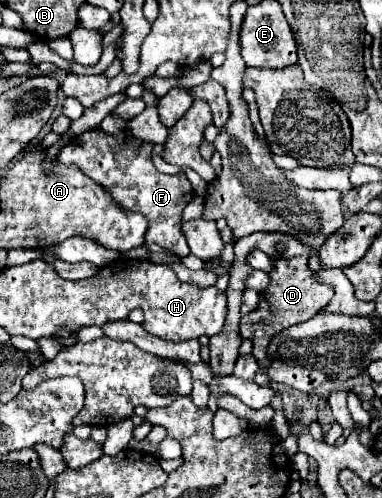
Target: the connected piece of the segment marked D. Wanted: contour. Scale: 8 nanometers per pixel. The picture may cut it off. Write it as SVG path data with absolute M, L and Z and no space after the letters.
M277 258L273 262L275 270L269 274L271 286L261 294L257 310L241 318L241 336L253 340L253 356L261 366L267 366L267 344L277 332L309 320L333 298L333 288L319 284L315 274L307 268L307 258Z

